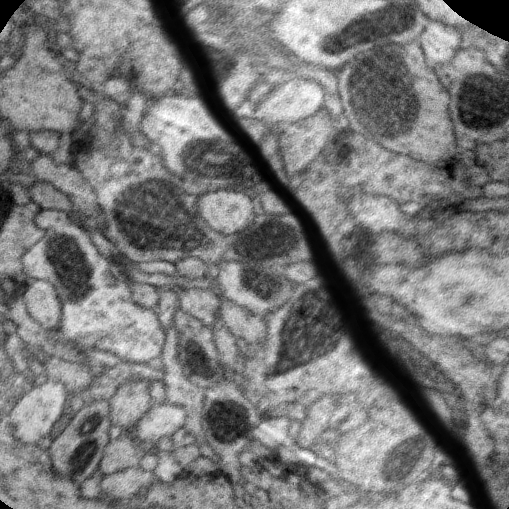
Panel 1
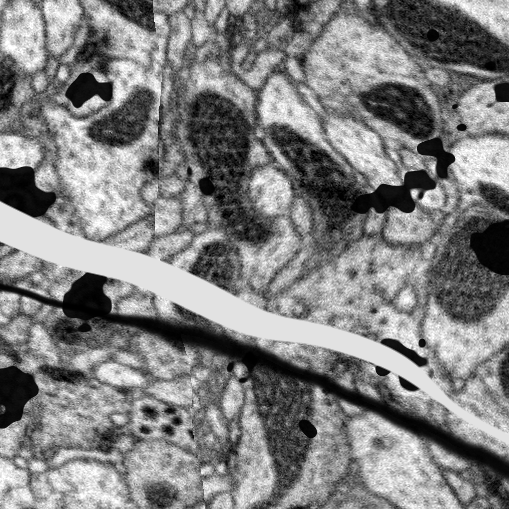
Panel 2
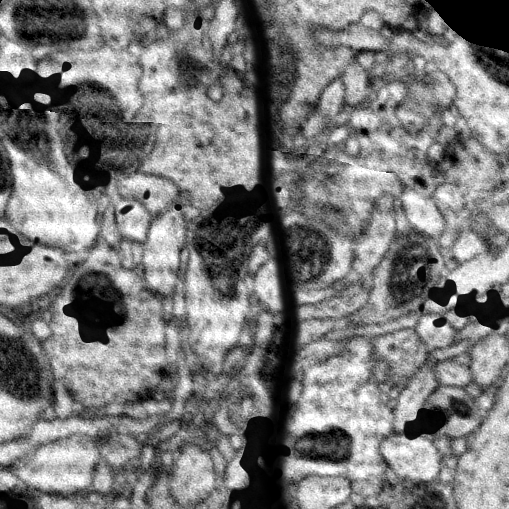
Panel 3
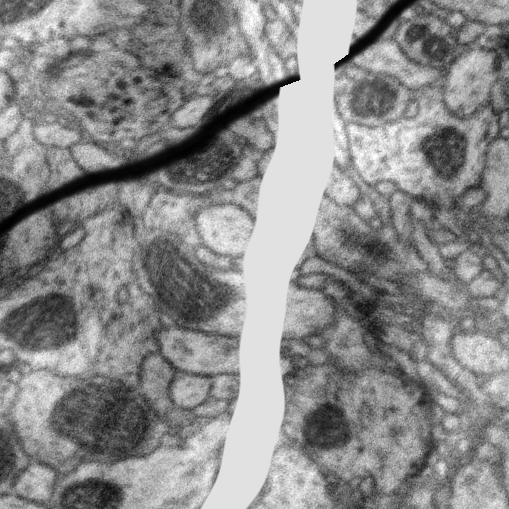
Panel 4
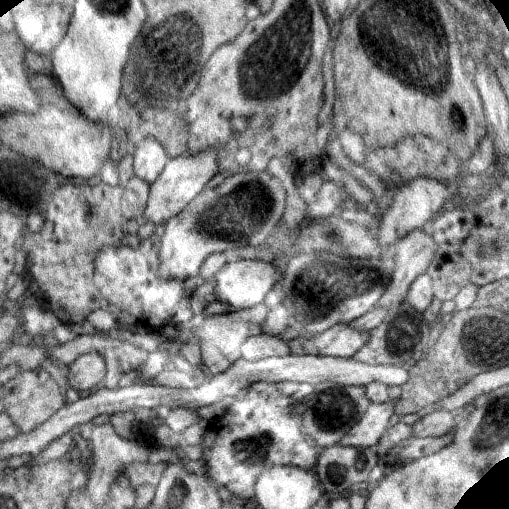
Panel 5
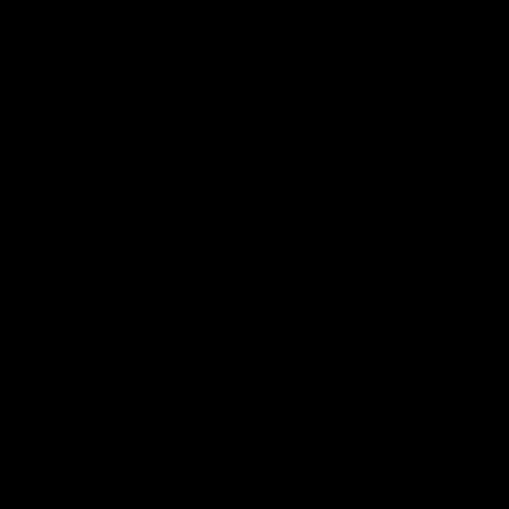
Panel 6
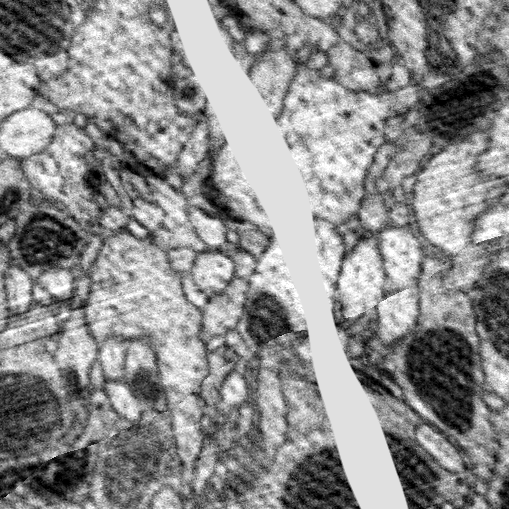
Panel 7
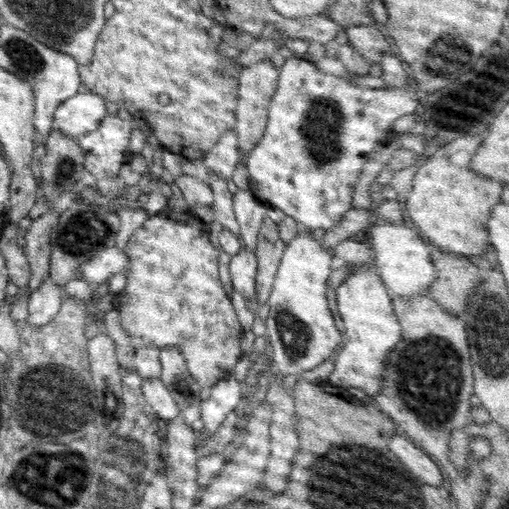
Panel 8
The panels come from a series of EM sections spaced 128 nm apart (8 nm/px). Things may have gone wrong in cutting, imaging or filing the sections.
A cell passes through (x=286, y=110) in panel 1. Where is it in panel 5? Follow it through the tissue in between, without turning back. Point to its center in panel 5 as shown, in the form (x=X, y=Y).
(x=148, y=160)

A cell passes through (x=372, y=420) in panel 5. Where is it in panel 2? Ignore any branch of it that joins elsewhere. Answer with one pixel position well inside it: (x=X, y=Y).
(x=44, y=184)

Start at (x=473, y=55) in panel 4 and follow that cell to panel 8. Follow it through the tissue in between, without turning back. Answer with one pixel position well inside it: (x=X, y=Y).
(x=84, y=114)

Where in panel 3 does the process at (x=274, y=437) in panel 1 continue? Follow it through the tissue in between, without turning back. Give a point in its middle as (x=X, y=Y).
(x=424, y=216)

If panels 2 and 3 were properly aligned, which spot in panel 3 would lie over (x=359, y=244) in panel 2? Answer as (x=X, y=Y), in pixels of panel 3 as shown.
(x=211, y=201)

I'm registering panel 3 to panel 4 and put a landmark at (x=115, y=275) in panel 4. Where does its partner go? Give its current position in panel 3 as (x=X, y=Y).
(x=250, y=154)

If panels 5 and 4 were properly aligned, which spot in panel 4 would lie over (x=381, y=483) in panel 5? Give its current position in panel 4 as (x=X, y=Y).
(x=423, y=1)

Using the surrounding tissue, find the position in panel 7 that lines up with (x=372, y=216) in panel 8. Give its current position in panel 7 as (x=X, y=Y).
(x=380, y=219)

